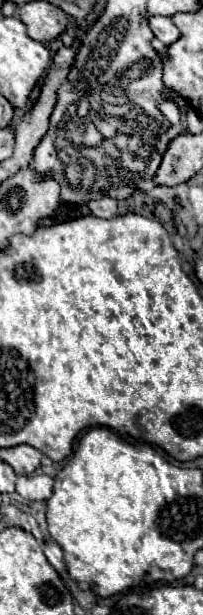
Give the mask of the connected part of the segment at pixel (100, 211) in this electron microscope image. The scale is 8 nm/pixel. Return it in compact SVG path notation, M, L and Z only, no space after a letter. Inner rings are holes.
M99 198L99 200L89 200L87 202L89 210L93 216L99 216L99 218L113 218L117 214L117 200L115 198Z

